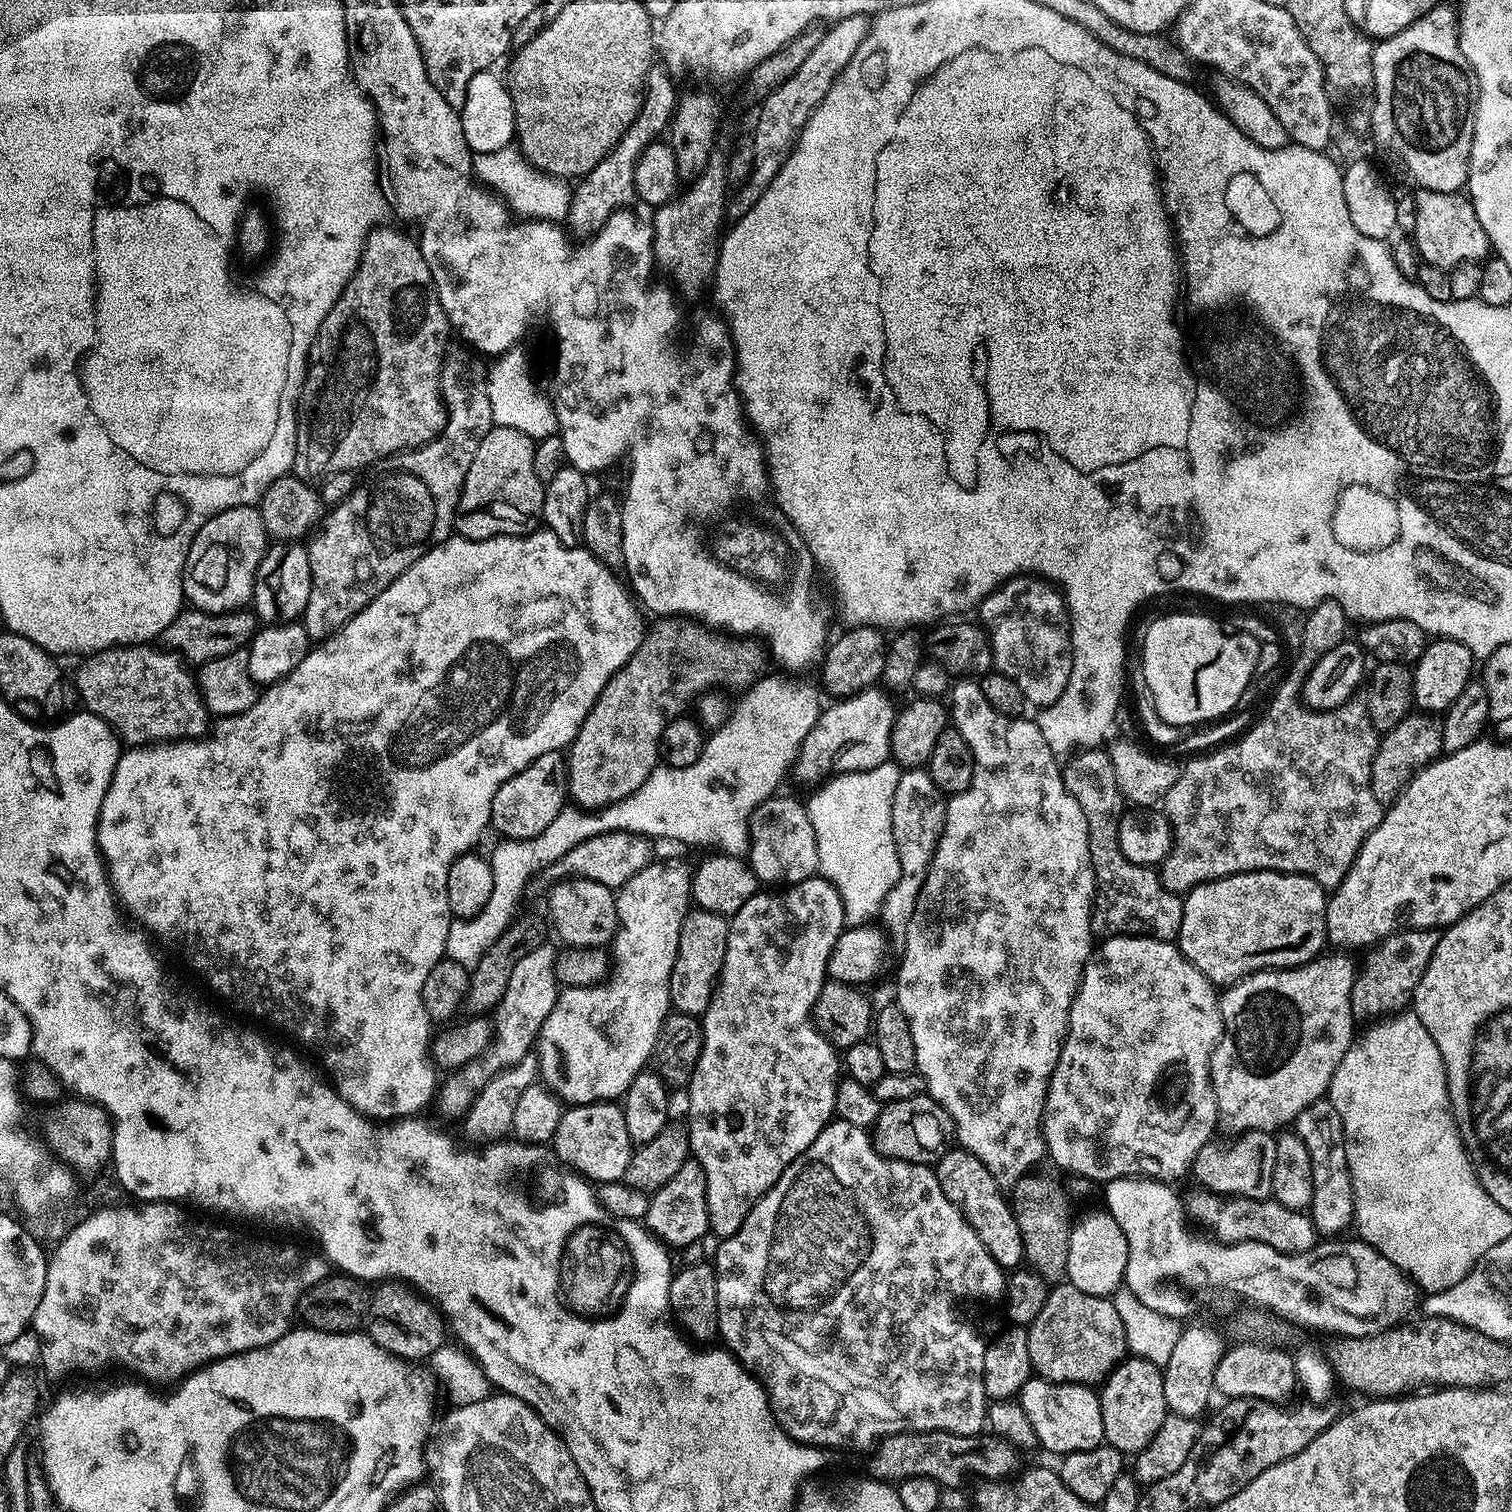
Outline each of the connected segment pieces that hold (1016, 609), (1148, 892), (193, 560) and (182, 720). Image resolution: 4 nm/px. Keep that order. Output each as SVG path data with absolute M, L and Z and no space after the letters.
M1035 574L1014 576L999 588L995 588L979 604L979 612L979 623L987 640L992 643L995 671L1006 674L1006 678L1014 678L1014 683L1022 689L1025 701L1029 705L1036 704L1037 709L1058 702L1058 698L1066 690L1066 682L1070 682L1072 669L1072 622L1068 615L1068 604L1064 601L1064 593L1059 587Z
M1103 747L1077 751L1063 761L1066 790L1086 814L1090 842L1090 862L1096 879L1096 898L1092 901L1092 931L1097 937L1149 936L1155 940L1175 941L1180 935L1183 899L1160 880L1155 867L1135 864L1122 854L1118 842L1120 819L1126 811L1126 799L1114 774L1114 762Z
M240 504L218 512L192 538L188 557L184 560L185 601L202 612L243 609L252 599L256 571L269 547L270 537L264 528L259 507Z
M128 642L123 646L113 646L103 650L96 650L91 653L89 660L84 660L80 664L80 669L76 672L76 692L80 695L80 700L87 711L92 712L98 718L105 720L112 727L113 732L120 737L121 741L128 746L151 746L153 744L167 744L177 740L199 740L207 737L210 732L210 713L208 707L204 705L204 698L200 694L200 685L193 669L189 667L183 656L179 652L173 652L167 647L151 648L153 645L148 642Z

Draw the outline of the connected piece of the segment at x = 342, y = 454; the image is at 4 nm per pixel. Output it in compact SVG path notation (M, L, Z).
M376 226L369 231L368 237L362 241L360 261L352 277L344 285L338 302L334 302L332 308L326 314L326 318L320 321L318 334L312 337L312 345L306 353L306 371L304 374L304 385L296 397L296 410L294 419L294 431L296 433L296 453L294 462L290 465L291 471L298 479L312 482L312 479L329 476L331 472L356 472L375 460L384 460L403 448L415 450L422 444L428 444L444 428L448 413L444 410L444 401L440 398L440 367L444 361L444 353L449 347L448 332L450 336L450 325L448 315L442 310L440 299L436 293L436 287L430 274L430 266L426 266L426 258L422 258L422 250L415 239L412 240L404 232L396 228L384 228Z

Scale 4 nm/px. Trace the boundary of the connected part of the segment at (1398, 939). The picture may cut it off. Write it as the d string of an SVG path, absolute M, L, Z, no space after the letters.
M1401 930L1375 945L1367 953L1369 956L1365 958L1352 987L1350 1006L1353 1021L1380 1022L1405 1011L1411 1005L1412 991L1418 986L1439 941L1440 932L1436 930Z

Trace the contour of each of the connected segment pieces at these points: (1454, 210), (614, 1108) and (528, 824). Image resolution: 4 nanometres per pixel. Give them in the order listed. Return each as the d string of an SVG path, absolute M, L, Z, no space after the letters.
M1421 191L1416 208L1414 243L1423 263L1451 270L1459 264L1483 261L1489 255L1488 235L1480 228L1474 206L1463 195Z
M607 1100L565 1107L554 1137L554 1151L569 1169L579 1172L597 1185L623 1180L634 1151L623 1107Z
M560 752L542 754L530 766L510 777L494 794L491 827L510 840L532 840L566 808L566 764Z

